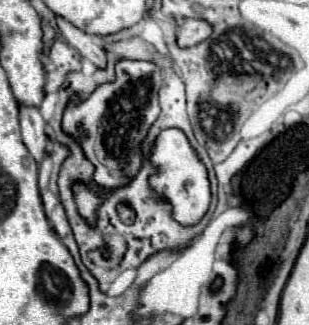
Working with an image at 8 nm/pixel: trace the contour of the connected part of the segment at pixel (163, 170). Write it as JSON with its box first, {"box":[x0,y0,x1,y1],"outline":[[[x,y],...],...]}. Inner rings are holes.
{"box":[149,128,211,224],"outline":[[[177,128],[163,130],[155,140],[155,150],[151,154],[151,162],[157,168],[157,174],[151,176],[149,182],[161,196],[165,196],[173,204],[173,218],[181,224],[197,224],[209,208],[211,190],[209,190],[207,170],[199,162],[187,136]]]}

